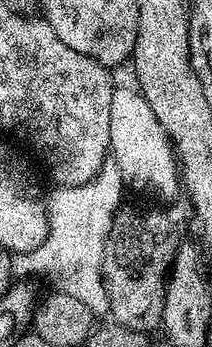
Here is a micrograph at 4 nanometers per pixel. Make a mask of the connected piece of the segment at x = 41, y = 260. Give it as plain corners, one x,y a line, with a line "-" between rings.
109,156
92,182
81,186
62,186
53,191
53,194
46,198
48,240
31,254
19,255
19,269
21,266
24,270
40,272
72,270
75,266
80,266
82,281
97,281
100,261
104,255
104,241
108,239
114,216
122,205
120,197
126,194
122,172
119,171
114,158

